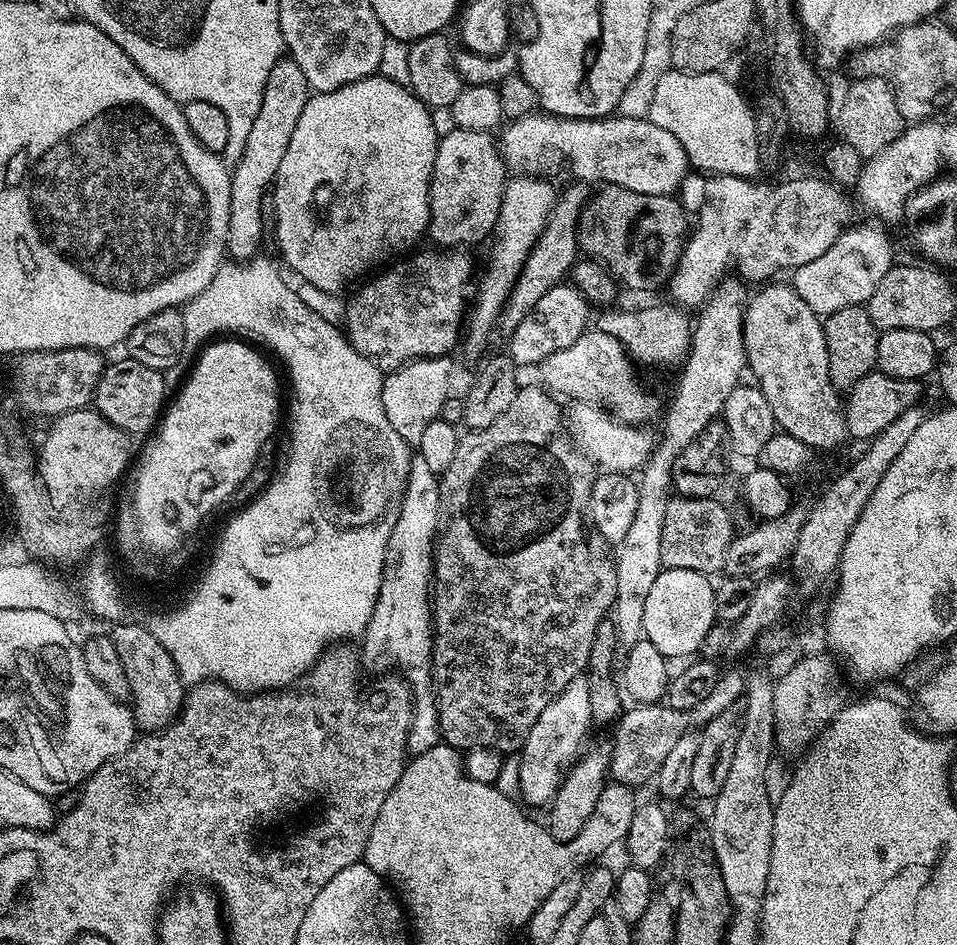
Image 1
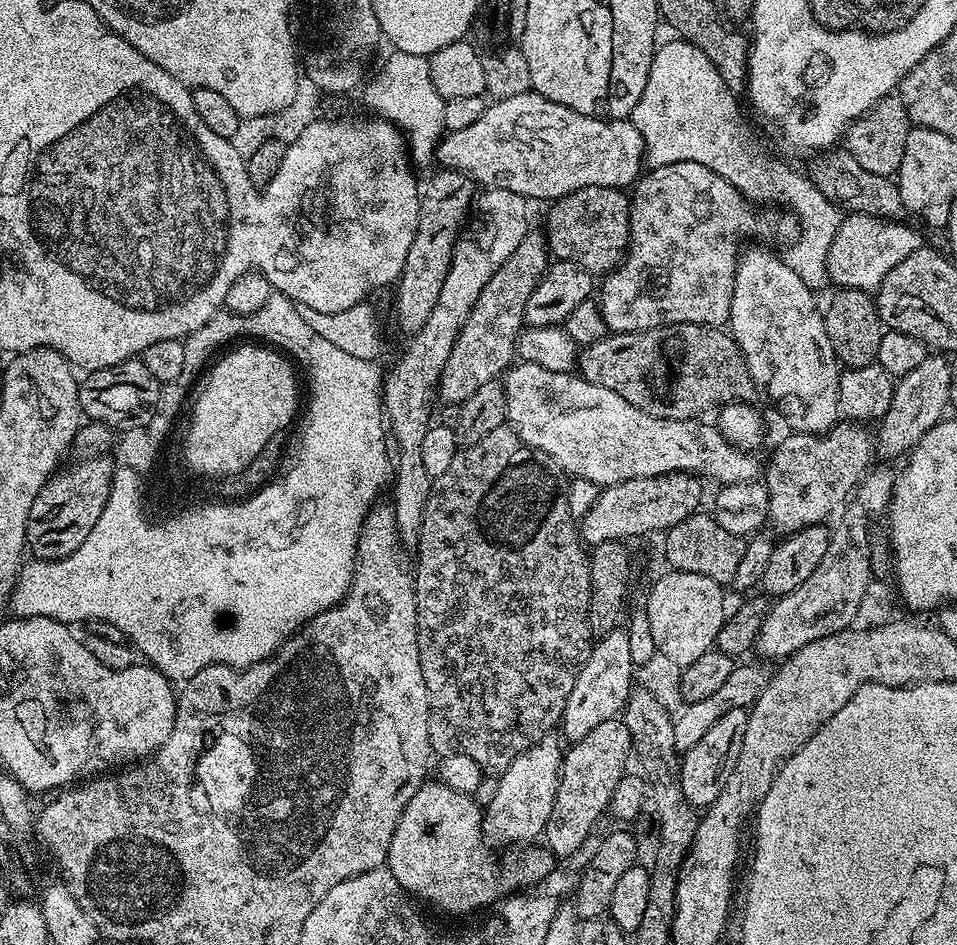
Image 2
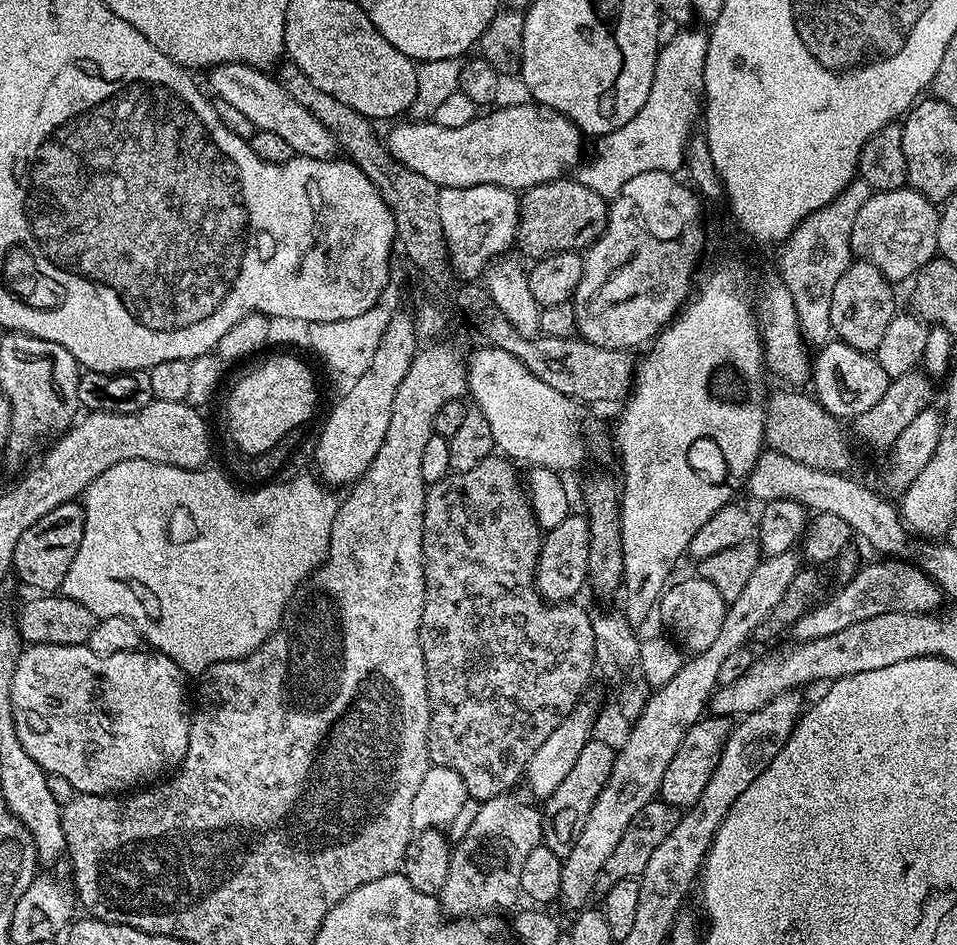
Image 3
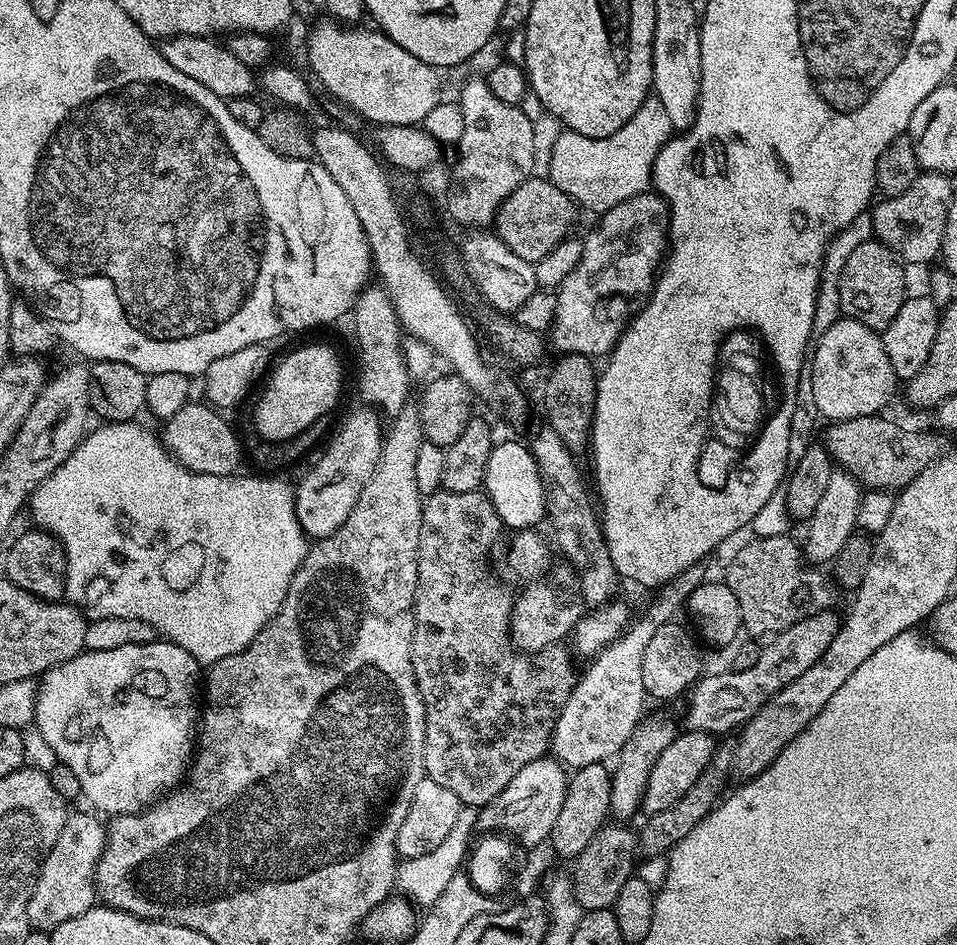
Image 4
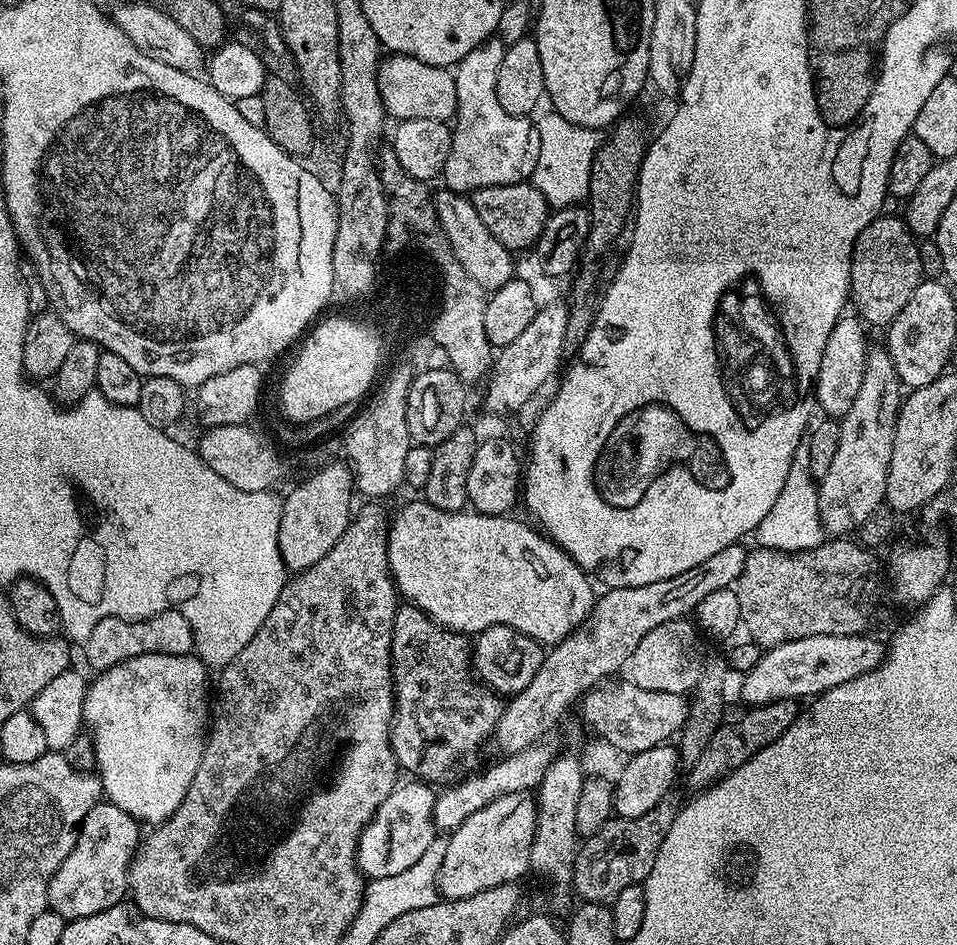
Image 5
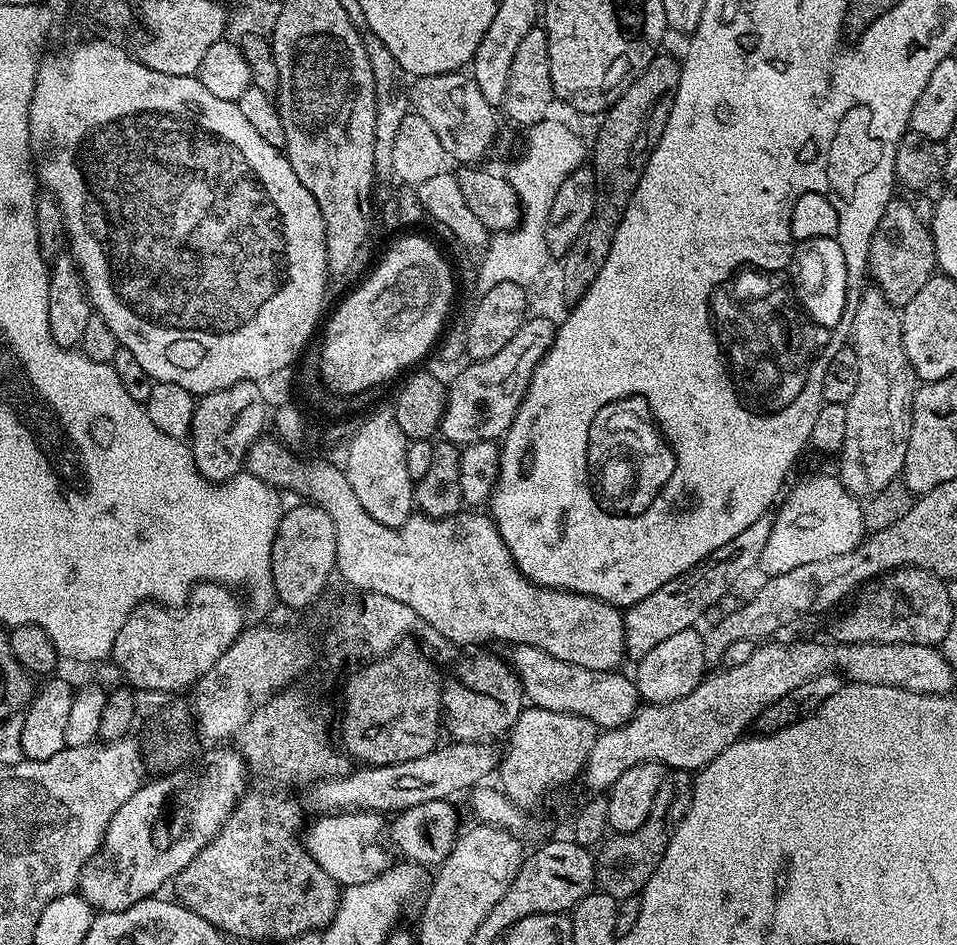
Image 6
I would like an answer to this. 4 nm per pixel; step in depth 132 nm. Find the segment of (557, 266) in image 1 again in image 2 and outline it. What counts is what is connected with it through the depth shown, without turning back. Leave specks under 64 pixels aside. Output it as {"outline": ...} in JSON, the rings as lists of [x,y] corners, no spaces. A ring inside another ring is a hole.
{"outline":[[[529,230],[522,242],[518,242],[514,254],[510,254],[510,258],[498,266],[494,278],[486,282],[470,318],[466,320],[466,326],[454,342],[454,350],[450,350],[450,358],[446,358],[438,389],[439,399],[444,404],[463,404],[470,394],[474,394],[474,390],[503,377],[513,367],[517,359],[516,341],[525,327],[526,302],[530,302],[530,294],[534,294],[534,288],[547,272],[549,263],[545,233]]]}

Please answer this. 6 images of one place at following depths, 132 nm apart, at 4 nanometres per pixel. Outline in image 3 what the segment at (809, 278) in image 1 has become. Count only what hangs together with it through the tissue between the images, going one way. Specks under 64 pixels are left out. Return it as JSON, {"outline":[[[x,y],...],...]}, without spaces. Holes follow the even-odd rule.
{"outline":[[[911,186],[873,192],[866,206],[858,210],[858,219],[850,234],[852,251],[859,259],[878,266],[887,280],[911,281],[920,269],[937,259],[940,213],[941,209],[933,201]]]}

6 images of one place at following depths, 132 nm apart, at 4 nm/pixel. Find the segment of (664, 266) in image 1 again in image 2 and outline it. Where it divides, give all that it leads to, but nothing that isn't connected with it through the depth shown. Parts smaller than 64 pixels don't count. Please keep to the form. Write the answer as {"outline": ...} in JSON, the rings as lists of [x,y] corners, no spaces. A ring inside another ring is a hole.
{"outline":[[[586,186],[566,194],[551,205],[546,239],[548,251],[556,260],[569,260],[600,278],[624,261],[630,234],[630,196],[627,191],[606,186]]]}

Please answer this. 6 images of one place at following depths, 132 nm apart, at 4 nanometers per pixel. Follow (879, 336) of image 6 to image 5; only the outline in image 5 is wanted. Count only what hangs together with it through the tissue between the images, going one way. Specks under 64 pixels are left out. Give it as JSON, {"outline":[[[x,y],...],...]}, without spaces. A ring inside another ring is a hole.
{"outline":[[[873,347],[868,354],[866,374],[862,378],[862,390],[858,390],[854,406],[850,406],[850,410],[840,420],[840,437],[838,451],[834,453],[834,462],[830,465],[830,470],[826,470],[826,474],[818,480],[818,507],[825,533],[836,538],[847,537],[860,529],[866,518],[870,518],[870,514],[874,514],[874,510],[878,510],[885,503],[888,474],[892,467],[890,454],[901,403],[902,385],[887,347]]]}

